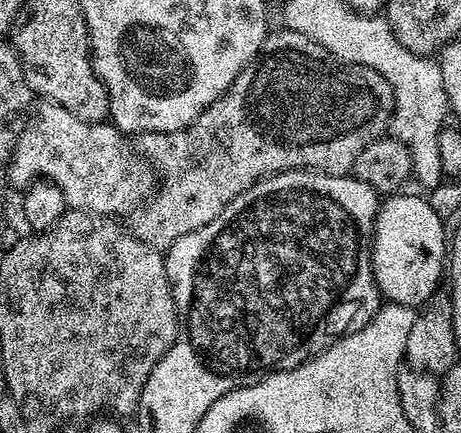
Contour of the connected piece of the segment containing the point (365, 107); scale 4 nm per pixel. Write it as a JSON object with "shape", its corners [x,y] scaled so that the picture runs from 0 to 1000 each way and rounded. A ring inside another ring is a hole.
{"shape":[[[610,72],[579,81],[557,139],[521,169],[490,217],[460,236],[412,293],[380,305],[312,305],[297,316],[297,339],[349,395],[351,388],[360,395],[360,427],[354,434],[349,427],[297,492],[315,552],[343,568],[380,564],[399,540],[451,522],[460,503],[562,416],[603,397],[677,388],[718,397],[722,406],[753,404],[772,365],[781,365],[781,346],[839,312],[855,273],[855,201],[833,171],[787,148],[740,139],[659,79]]]}

